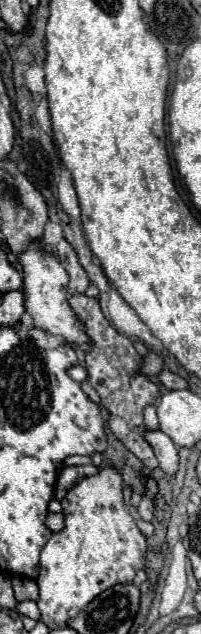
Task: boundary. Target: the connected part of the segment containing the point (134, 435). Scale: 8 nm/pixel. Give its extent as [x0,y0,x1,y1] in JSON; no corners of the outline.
[68,294,158,468]

